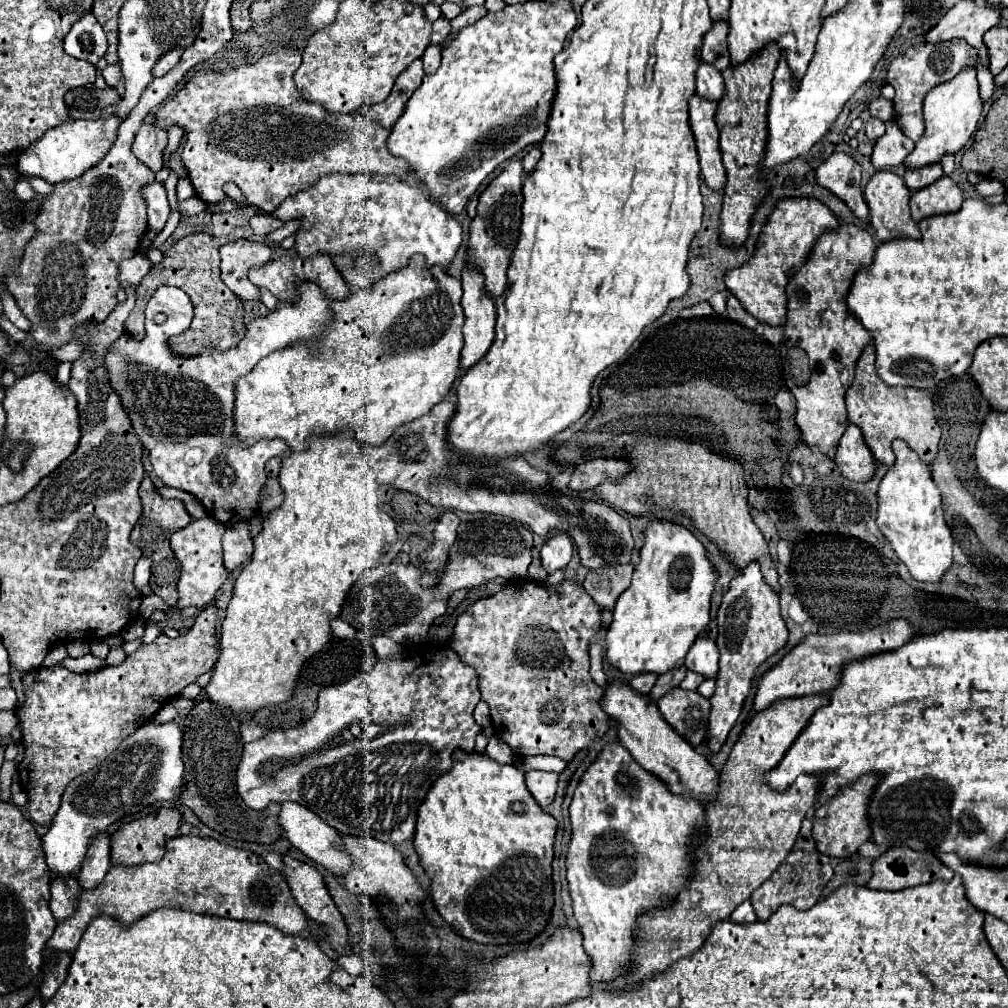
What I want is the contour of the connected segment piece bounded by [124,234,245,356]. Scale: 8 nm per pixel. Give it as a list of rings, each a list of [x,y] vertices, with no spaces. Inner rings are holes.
[[[190,234],[190,236],[180,238],[170,250],[166,250],[164,260],[160,264],[154,264],[154,268],[138,284],[136,306],[124,322],[124,330],[136,338],[142,338],[146,302],[152,298],[156,288],[160,288],[164,284],[172,284],[176,288],[182,288],[190,296],[192,306],[194,306],[194,320],[192,320],[190,328],[184,332],[184,336],[170,340],[172,342],[170,346],[176,354],[190,356],[190,354],[200,354],[206,348],[226,350],[226,348],[236,346],[244,336],[244,306],[242,306],[240,298],[236,298],[232,294],[232,290],[228,290],[228,286],[224,286],[224,282],[220,278],[220,270],[218,270],[218,250],[228,240],[230,240],[228,236],[214,238],[208,234]]]

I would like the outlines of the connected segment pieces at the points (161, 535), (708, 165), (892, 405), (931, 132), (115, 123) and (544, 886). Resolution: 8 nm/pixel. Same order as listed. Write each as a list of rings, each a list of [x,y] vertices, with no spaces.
[[[144,476],[142,484],[140,484],[140,498],[142,498],[144,510],[142,510],[142,516],[140,516],[140,520],[136,522],[136,526],[132,530],[132,544],[138,546],[142,550],[142,554],[152,560],[152,576],[150,576],[152,590],[170,608],[174,608],[176,600],[178,600],[176,598],[176,582],[178,582],[180,570],[178,570],[178,560],[176,560],[176,556],[174,556],[174,552],[170,548],[170,536],[176,530],[188,526],[192,522],[192,516],[188,514],[188,510],[186,510],[182,500],[164,500],[164,498],[160,498],[148,476]]]
[[[694,94],[688,102],[690,106],[690,126],[698,146],[698,158],[702,168],[702,178],[714,190],[724,188],[726,184],[726,170],[722,164],[720,140],[718,140],[718,126],[714,122],[716,104],[708,102]]]
[[[868,344],[854,370],[854,382],[848,388],[846,394],[846,406],[848,406],[848,420],[856,424],[864,440],[868,442],[868,448],[872,450],[874,458],[882,464],[892,466],[894,464],[894,452],[892,452],[892,440],[902,438],[918,456],[930,464],[936,456],[938,450],[938,440],[940,440],[940,426],[936,424],[934,418],[934,400],[928,390],[916,390],[916,388],[904,388],[904,386],[886,386],[874,368],[874,346]]]
[[[964,66],[964,70],[960,70],[960,74],[956,74],[956,78],[932,88],[924,100],[924,118],[926,118],[926,132],[924,136],[916,142],[914,152],[906,158],[906,166],[908,168],[920,168],[926,164],[934,164],[940,162],[940,158],[946,152],[958,152],[962,150],[980,120],[982,114],[982,96],[980,96],[980,84],[976,78],[976,68],[974,66]]]
[[[110,114],[110,116],[98,118],[98,120],[68,120],[56,128],[48,130],[40,140],[32,142],[32,146],[28,146],[20,154],[18,170],[22,174],[40,176],[52,184],[70,180],[70,178],[78,178],[88,168],[96,166],[104,158],[106,150],[112,148],[112,142],[116,142],[118,126],[122,124],[122,120],[124,118],[120,118],[118,114]]]
[[[454,750],[452,754],[452,770],[444,772],[428,790],[426,800],[420,806],[418,812],[418,822],[416,822],[416,832],[414,832],[414,850],[420,856],[420,864],[424,872],[430,878],[430,898],[440,912],[440,916],[464,938],[482,942],[482,944],[514,944],[514,942],[528,942],[536,934],[540,934],[546,926],[546,920],[550,916],[550,910],[554,906],[554,884],[552,884],[552,856],[554,856],[554,834],[556,834],[556,820],[554,816],[546,814],[532,798],[524,784],[524,772],[520,772],[512,764],[500,764],[492,760],[488,754],[480,752],[466,752],[466,750]]]

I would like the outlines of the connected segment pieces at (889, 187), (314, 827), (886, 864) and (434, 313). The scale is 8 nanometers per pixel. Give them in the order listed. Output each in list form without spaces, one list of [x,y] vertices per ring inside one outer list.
[[[876,170],[874,176],[870,178],[870,182],[866,184],[864,190],[866,196],[866,204],[870,208],[870,224],[876,232],[876,240],[878,242],[886,242],[892,240],[894,236],[908,236],[908,238],[920,238],[920,230],[916,226],[916,222],[910,216],[910,208],[908,208],[908,198],[910,198],[910,190],[908,186],[904,186],[904,180],[900,176],[896,176],[894,172],[886,172],[886,170]]]
[[[282,802],[282,810],[278,814],[278,820],[280,820],[280,826],[282,830],[286,830],[286,836],[288,840],[302,852],[306,854],[308,858],[312,858],[314,862],[326,866],[330,872],[334,872],[336,876],[342,876],[348,868],[350,868],[350,858],[348,854],[344,852],[342,848],[342,842],[340,842],[340,836],[338,832],[324,824],[324,820],[320,820],[316,814],[312,814],[312,810],[308,810],[306,806],[298,806],[298,802]]]
[[[892,848],[872,864],[868,886],[874,890],[904,890],[932,880],[952,880],[954,872],[930,852]]]
[[[420,254],[404,270],[392,272],[368,290],[356,290],[346,300],[332,302],[334,322],[320,342],[322,354],[310,356],[302,344],[288,346],[266,358],[236,382],[236,434],[252,444],[260,438],[282,438],[290,450],[304,450],[306,438],[314,432],[332,432],[352,428],[362,444],[380,446],[392,432],[414,418],[424,416],[434,404],[442,402],[460,378],[460,352],[464,348],[464,310],[460,304],[462,284],[440,266],[424,266]]]

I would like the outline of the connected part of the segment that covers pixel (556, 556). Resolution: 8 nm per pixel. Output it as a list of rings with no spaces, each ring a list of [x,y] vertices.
[[[558,534],[546,540],[540,556],[542,556],[542,568],[552,574],[556,570],[564,570],[568,562],[572,560],[574,544],[568,534]]]

